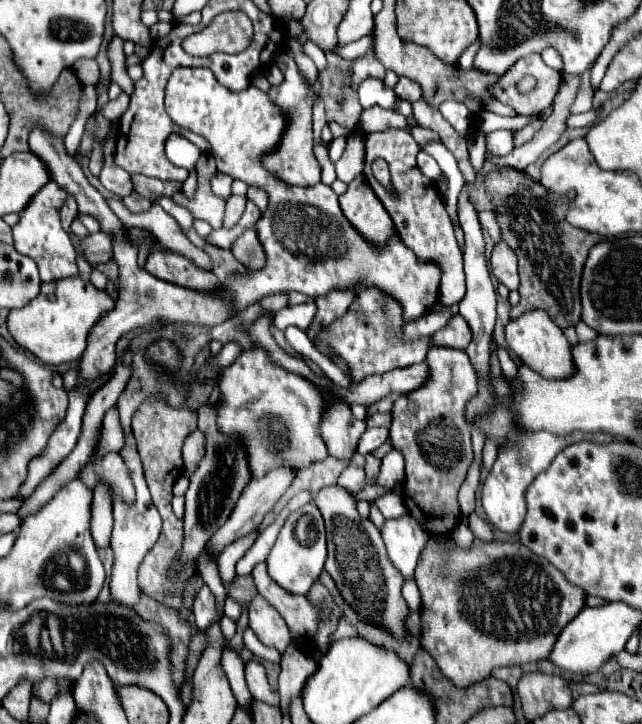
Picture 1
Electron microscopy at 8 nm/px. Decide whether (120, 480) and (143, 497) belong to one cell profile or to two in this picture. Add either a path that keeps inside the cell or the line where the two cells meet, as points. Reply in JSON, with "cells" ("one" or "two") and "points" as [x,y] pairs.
{"cells":"two","points":[[112,501],[122,499],[123,502],[132,504],[136,500],[135,485],[132,485],[132,478],[130,473],[128,473],[127,463],[120,452]]}

